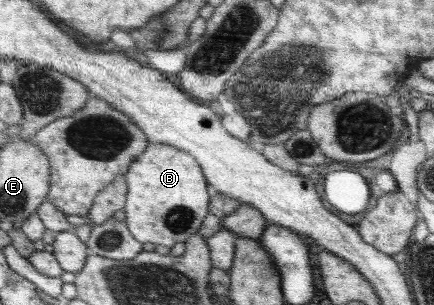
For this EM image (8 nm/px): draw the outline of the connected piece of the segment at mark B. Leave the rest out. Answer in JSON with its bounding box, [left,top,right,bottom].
[123,143,210,248]

